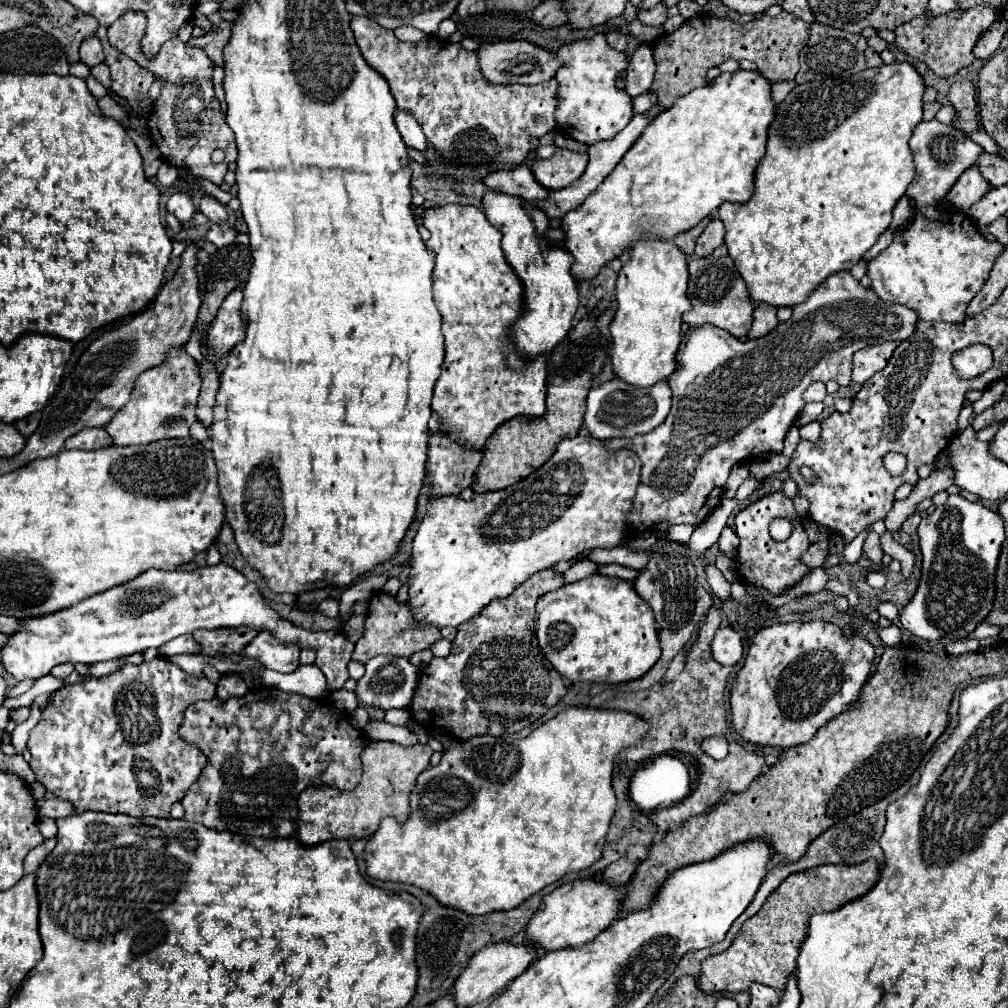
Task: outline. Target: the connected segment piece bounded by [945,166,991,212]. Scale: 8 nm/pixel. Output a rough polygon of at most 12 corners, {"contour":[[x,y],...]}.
{"contour":[[967,168],[945,200],[967,212],[989,190],[979,168]]}

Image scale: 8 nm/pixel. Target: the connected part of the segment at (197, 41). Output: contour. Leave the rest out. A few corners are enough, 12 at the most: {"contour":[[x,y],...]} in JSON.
{"contour":[[229,28],[191,38],[187,44],[203,48],[223,66],[223,48],[229,42]]}

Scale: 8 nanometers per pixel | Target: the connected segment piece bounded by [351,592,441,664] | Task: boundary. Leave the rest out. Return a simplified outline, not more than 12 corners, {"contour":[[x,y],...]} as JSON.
{"contour":[[377,592],[351,658],[409,658],[441,638],[411,628],[407,604]]}

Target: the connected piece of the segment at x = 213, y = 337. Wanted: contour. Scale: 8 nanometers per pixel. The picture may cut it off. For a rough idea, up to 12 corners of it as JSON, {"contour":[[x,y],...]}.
{"contour":[[243,292],[225,298],[209,324],[205,346],[215,360],[245,338]]}

